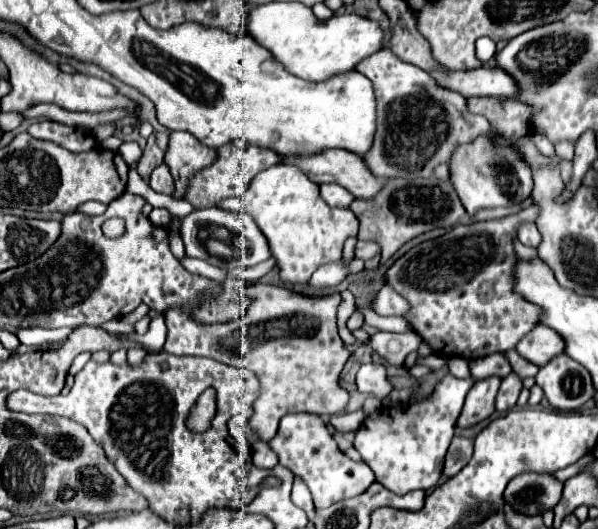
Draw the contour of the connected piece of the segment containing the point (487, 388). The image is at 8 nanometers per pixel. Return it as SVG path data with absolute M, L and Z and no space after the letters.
M499 377L475 381L473 389L469 391L469 395L465 399L461 417L457 421L459 427L471 427L471 425L479 423L481 419L487 419L495 411L495 395L497 395L499 383L501 383Z

